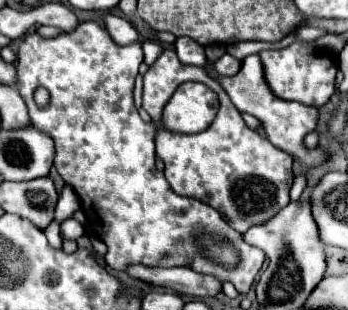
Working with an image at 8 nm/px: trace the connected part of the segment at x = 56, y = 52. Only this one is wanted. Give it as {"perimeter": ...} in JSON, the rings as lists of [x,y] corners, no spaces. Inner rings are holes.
{"perimeter":[[[94,21],[80,23],[76,31],[58,35],[54,39],[42,37],[38,33],[28,33],[18,47],[18,63],[16,63],[18,91],[28,105],[32,125],[54,139],[56,145],[54,165],[58,173],[68,185],[76,189],[76,193],[82,199],[82,207],[86,209],[86,205],[90,205],[94,213],[98,213],[102,221],[100,239],[108,245],[106,253],[108,267],[124,271],[130,265],[146,265],[146,267],[188,265],[194,271],[216,275],[222,281],[232,281],[238,293],[246,293],[252,287],[254,277],[266,259],[266,253],[258,247],[244,243],[242,235],[238,231],[232,231],[232,227],[222,219],[222,215],[214,207],[198,199],[174,193],[166,177],[162,177],[162,171],[156,169],[154,137],[158,133],[158,125],[144,123],[140,119],[132,95],[134,79],[138,75],[142,59],[144,55],[140,43],[120,47],[112,41],[104,25]],[[38,87],[46,87],[50,93],[50,101],[46,107],[38,107],[34,103],[34,91]],[[198,235],[212,235],[218,241],[230,243],[238,251],[240,263],[236,267],[224,267],[208,259],[200,249],[196,249]]]}

